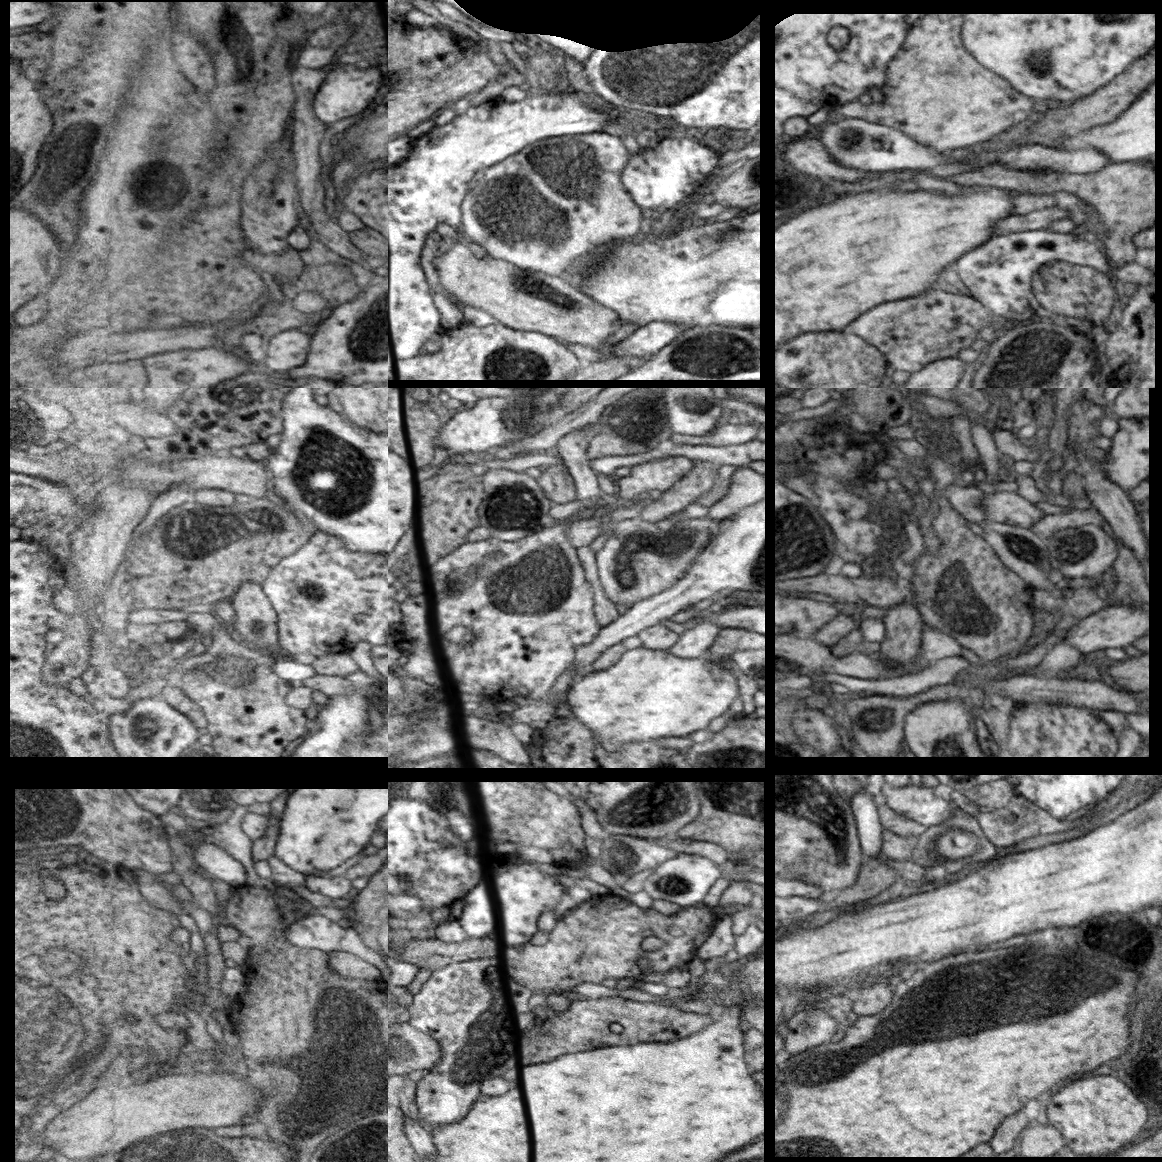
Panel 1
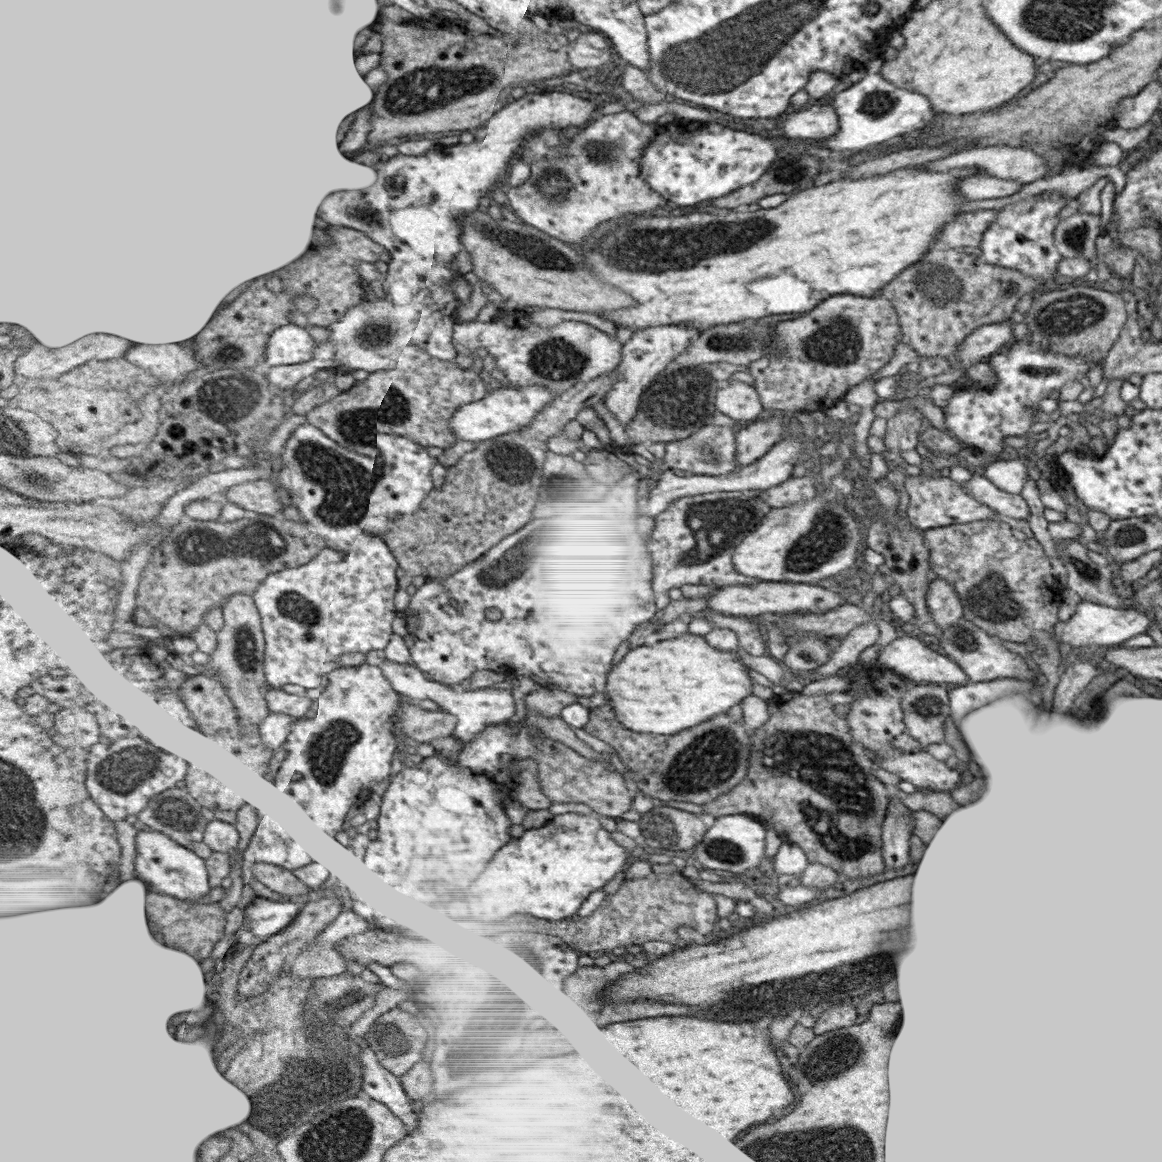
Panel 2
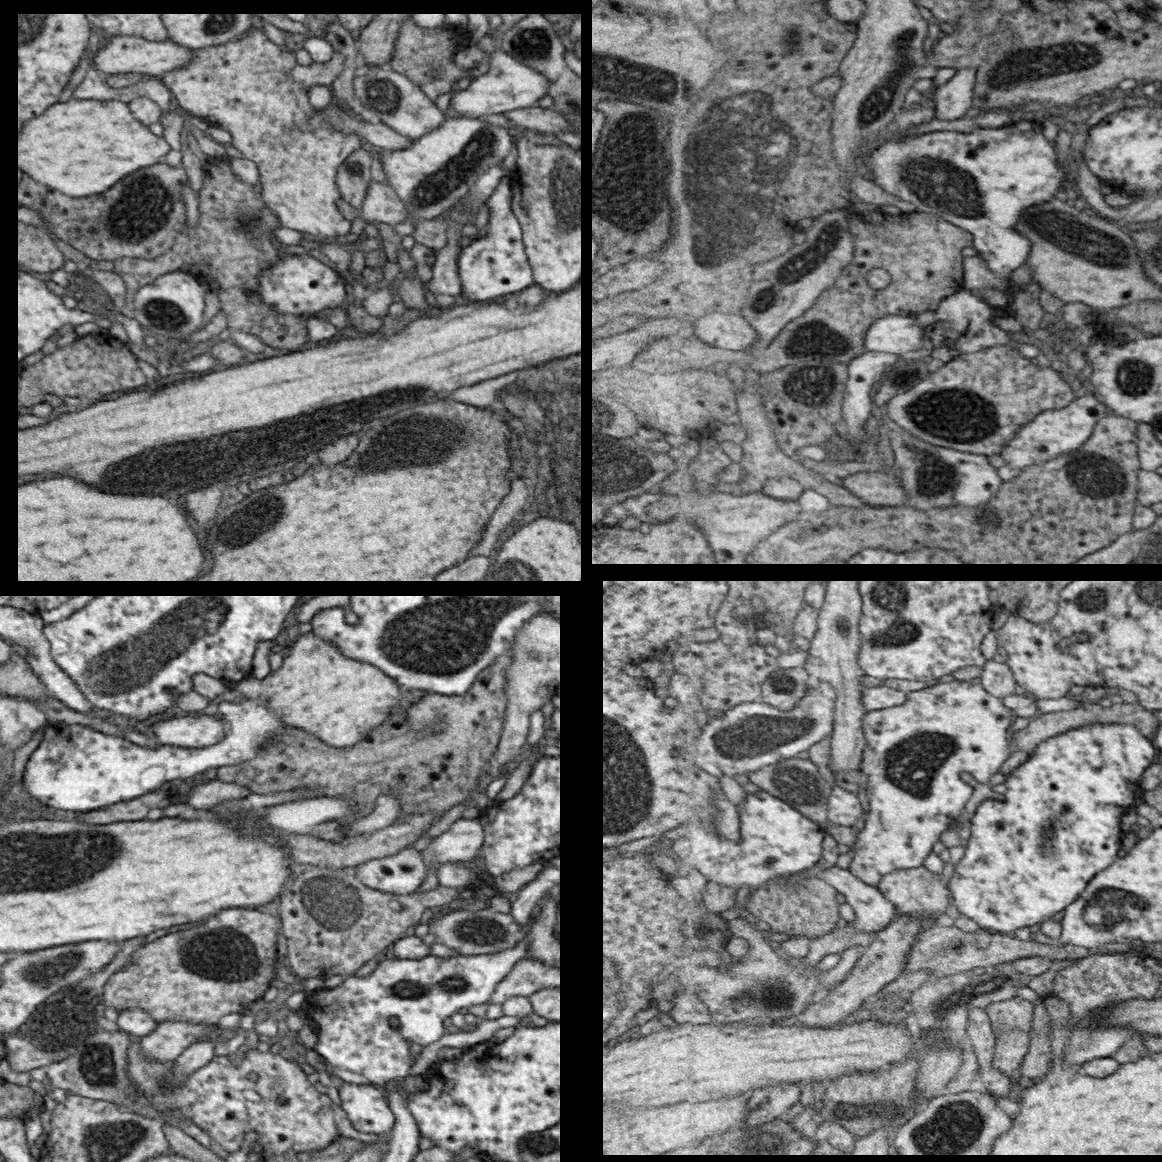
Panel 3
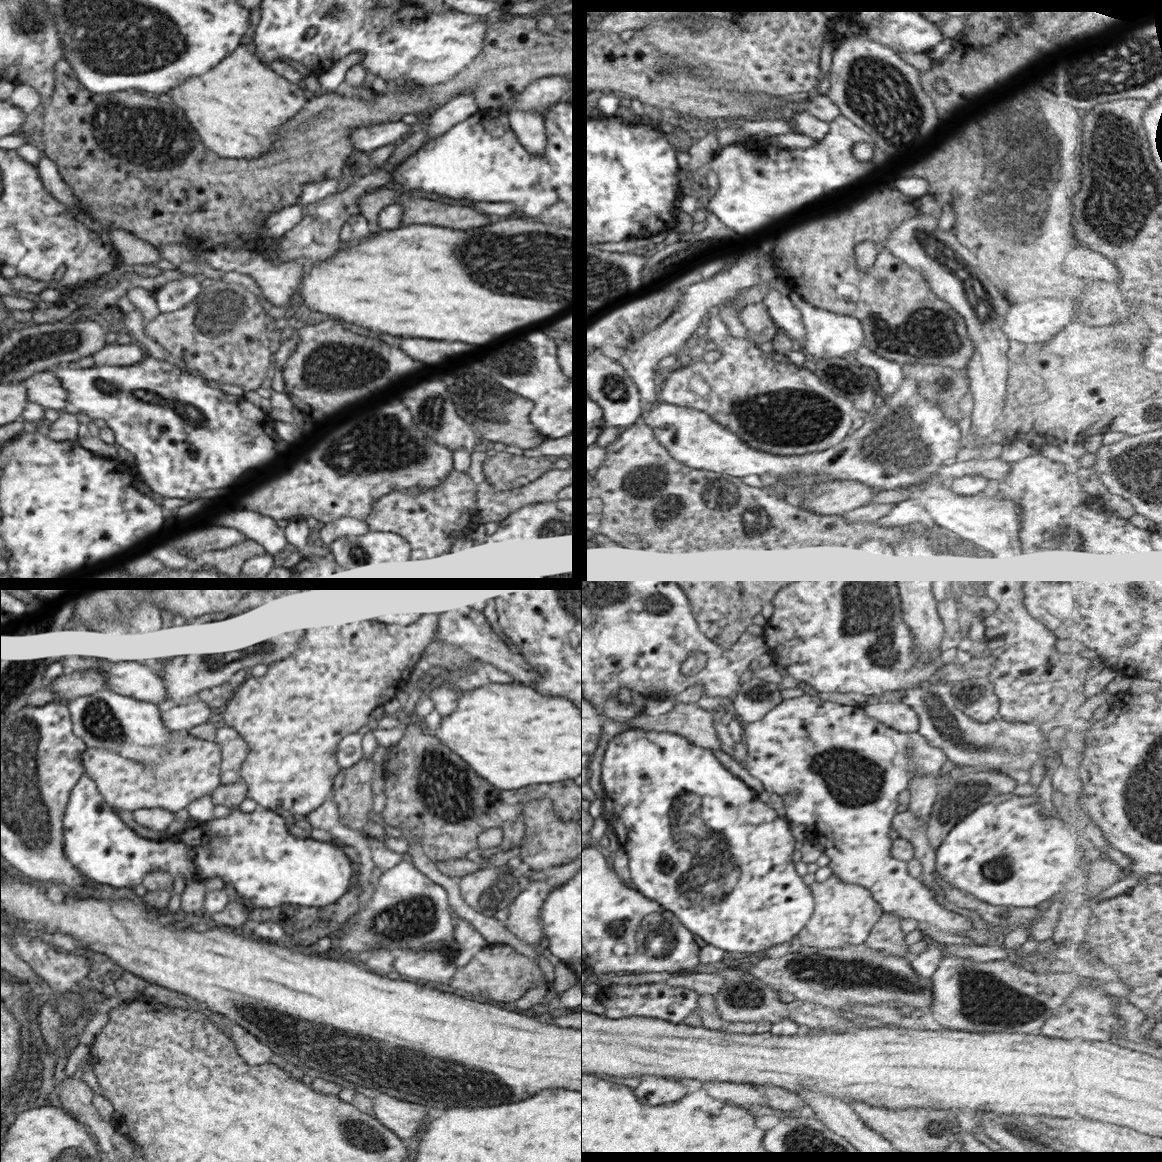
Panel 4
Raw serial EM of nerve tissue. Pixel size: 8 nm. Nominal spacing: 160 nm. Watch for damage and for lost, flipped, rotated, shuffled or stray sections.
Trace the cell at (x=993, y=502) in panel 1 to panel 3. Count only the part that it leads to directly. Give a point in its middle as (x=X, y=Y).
(x=368, y=1110)

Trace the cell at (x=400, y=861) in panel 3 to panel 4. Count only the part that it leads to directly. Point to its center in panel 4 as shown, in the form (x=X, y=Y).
(x=176, y=295)

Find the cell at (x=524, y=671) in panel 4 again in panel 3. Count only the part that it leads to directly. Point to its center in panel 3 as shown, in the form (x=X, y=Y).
(x=124, y=55)

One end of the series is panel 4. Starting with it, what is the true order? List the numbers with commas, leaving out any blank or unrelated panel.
4, 3, 2, 1

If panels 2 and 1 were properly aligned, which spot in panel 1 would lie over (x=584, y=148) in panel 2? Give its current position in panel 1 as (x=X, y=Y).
(x=547, y=160)

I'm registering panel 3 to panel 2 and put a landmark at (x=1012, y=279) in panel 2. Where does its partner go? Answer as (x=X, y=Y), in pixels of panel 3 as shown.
(x=397, y=897)

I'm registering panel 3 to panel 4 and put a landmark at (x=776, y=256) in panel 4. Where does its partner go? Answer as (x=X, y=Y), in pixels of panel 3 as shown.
(x=967, y=272)

